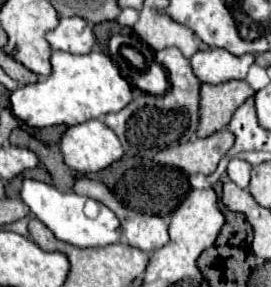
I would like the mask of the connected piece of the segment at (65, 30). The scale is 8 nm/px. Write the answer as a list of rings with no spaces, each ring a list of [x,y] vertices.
[[[63,16],[57,28],[47,34],[47,42],[51,44],[53,50],[63,50],[71,54],[89,54],[95,44],[95,36],[87,20],[79,16],[69,18]]]

